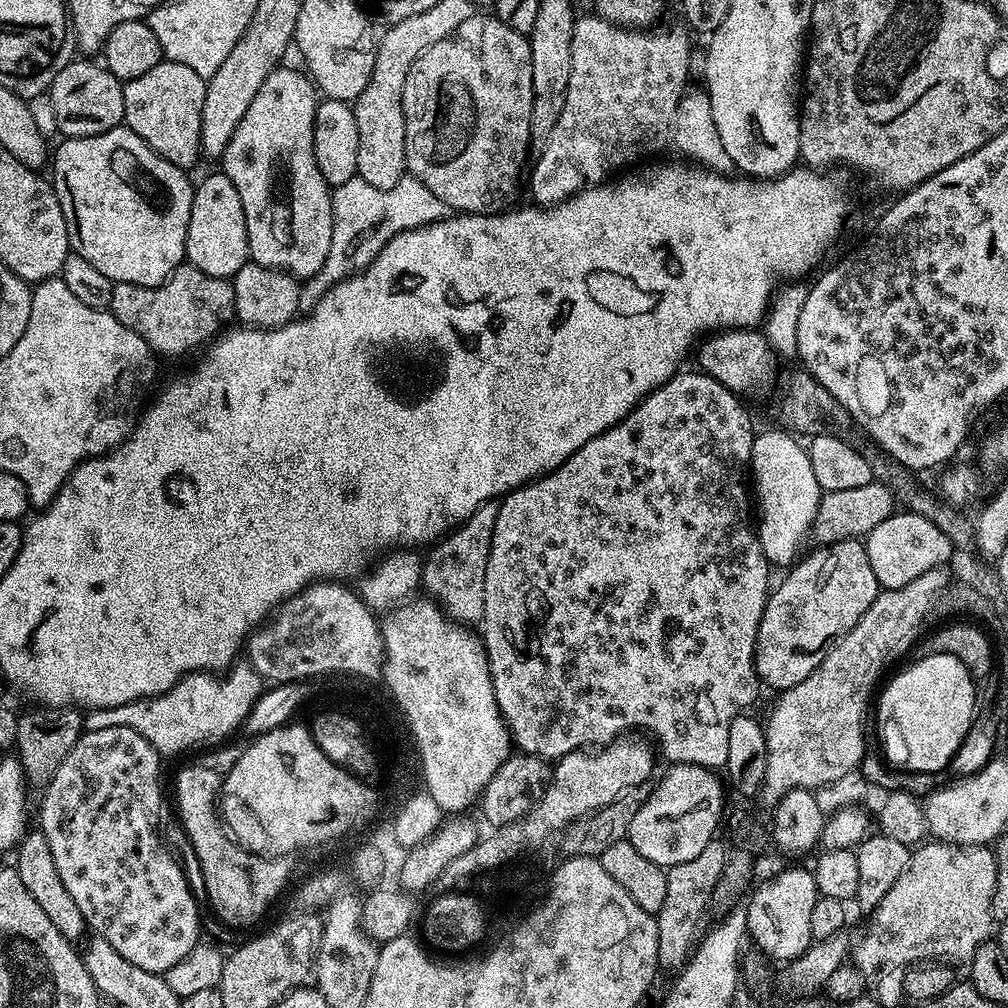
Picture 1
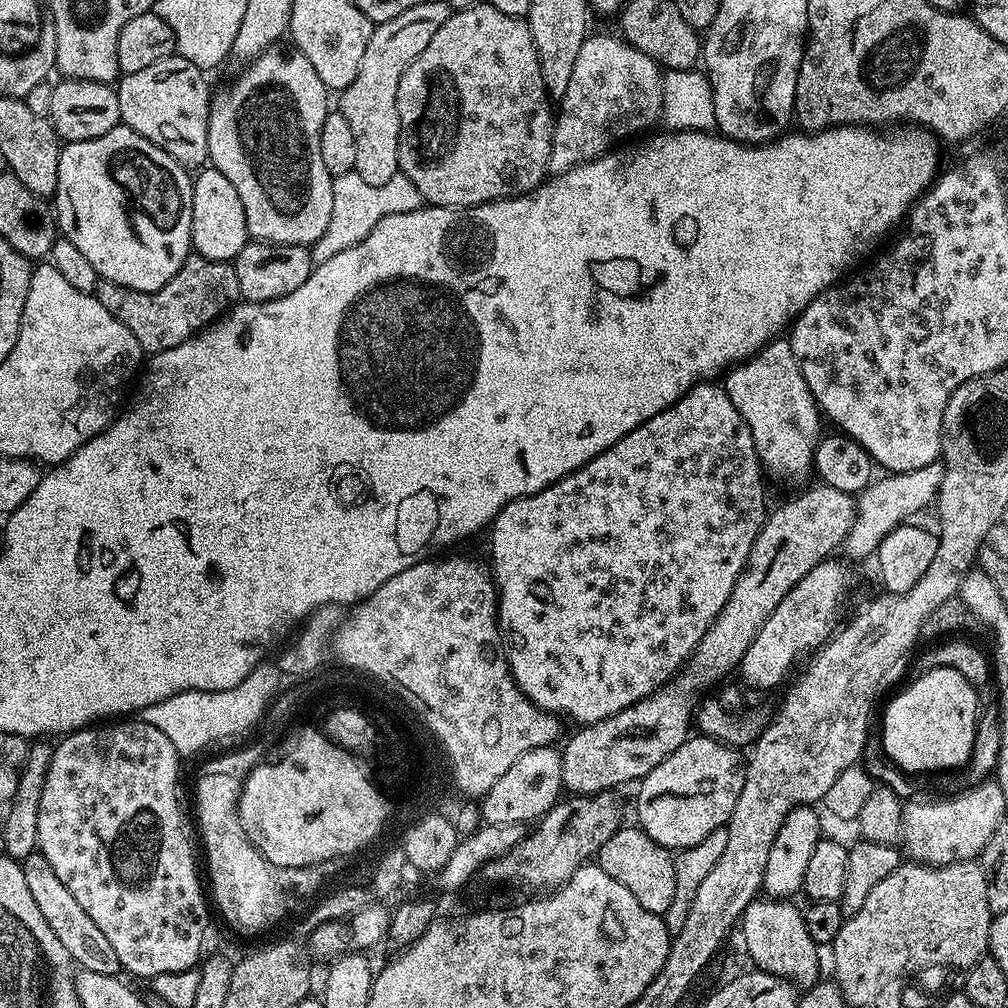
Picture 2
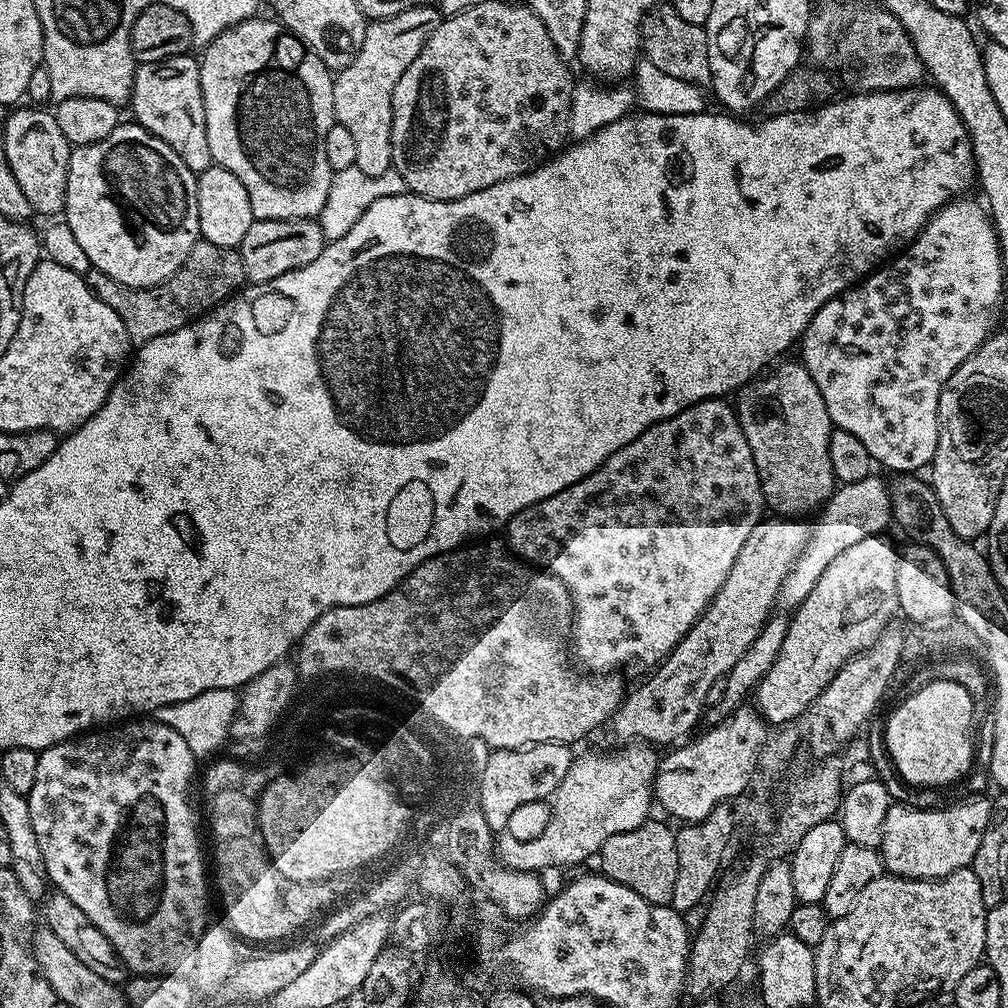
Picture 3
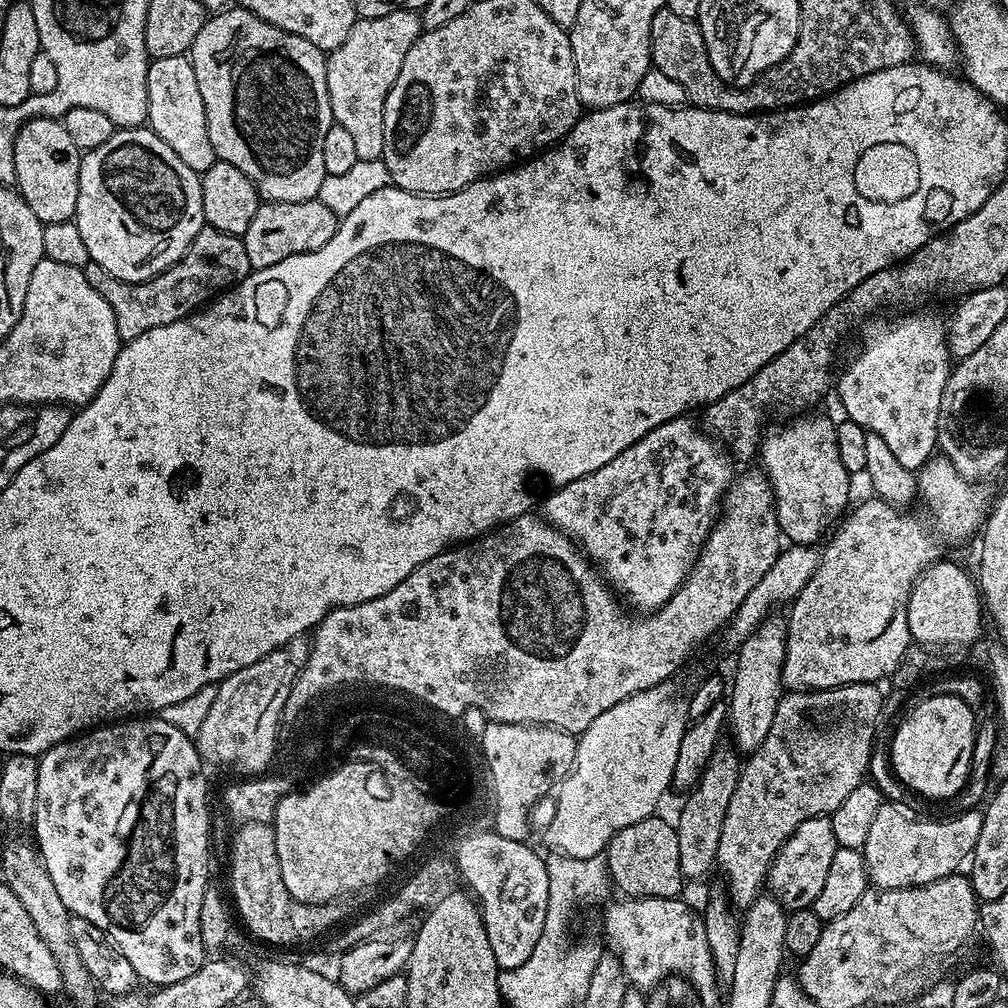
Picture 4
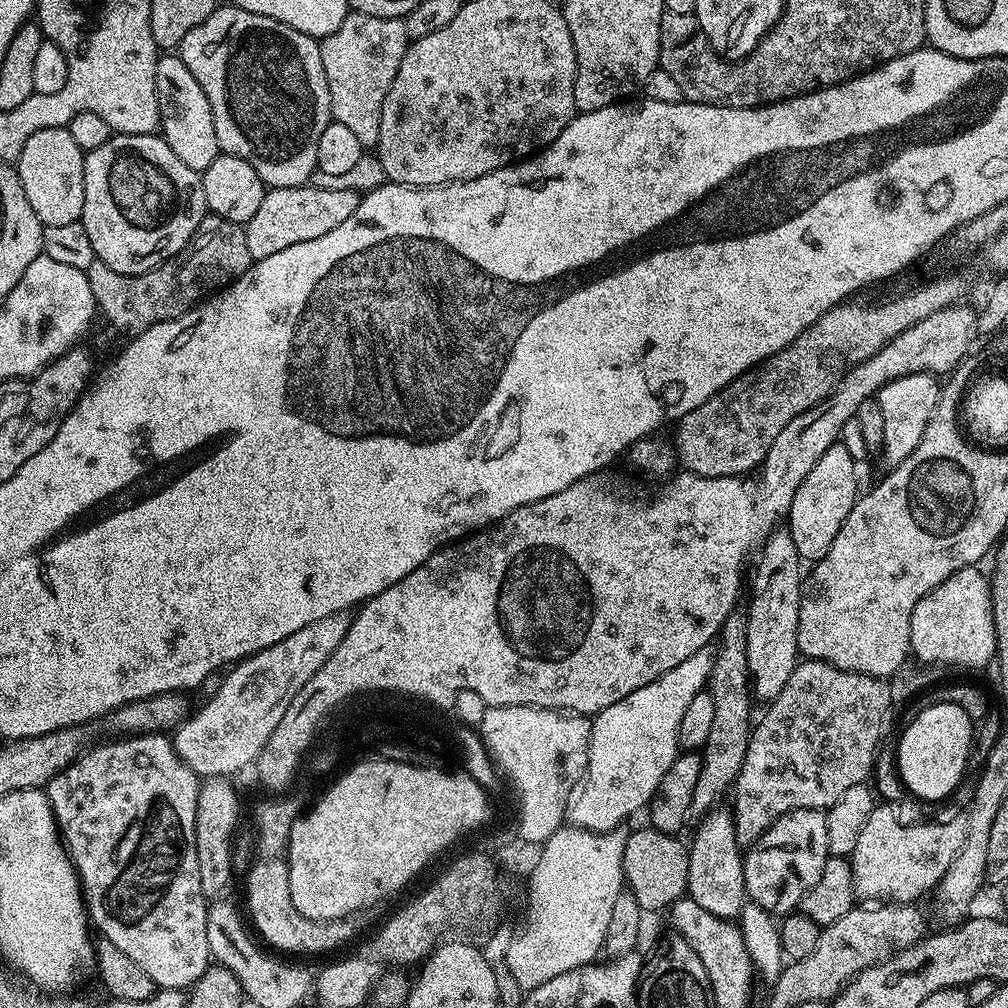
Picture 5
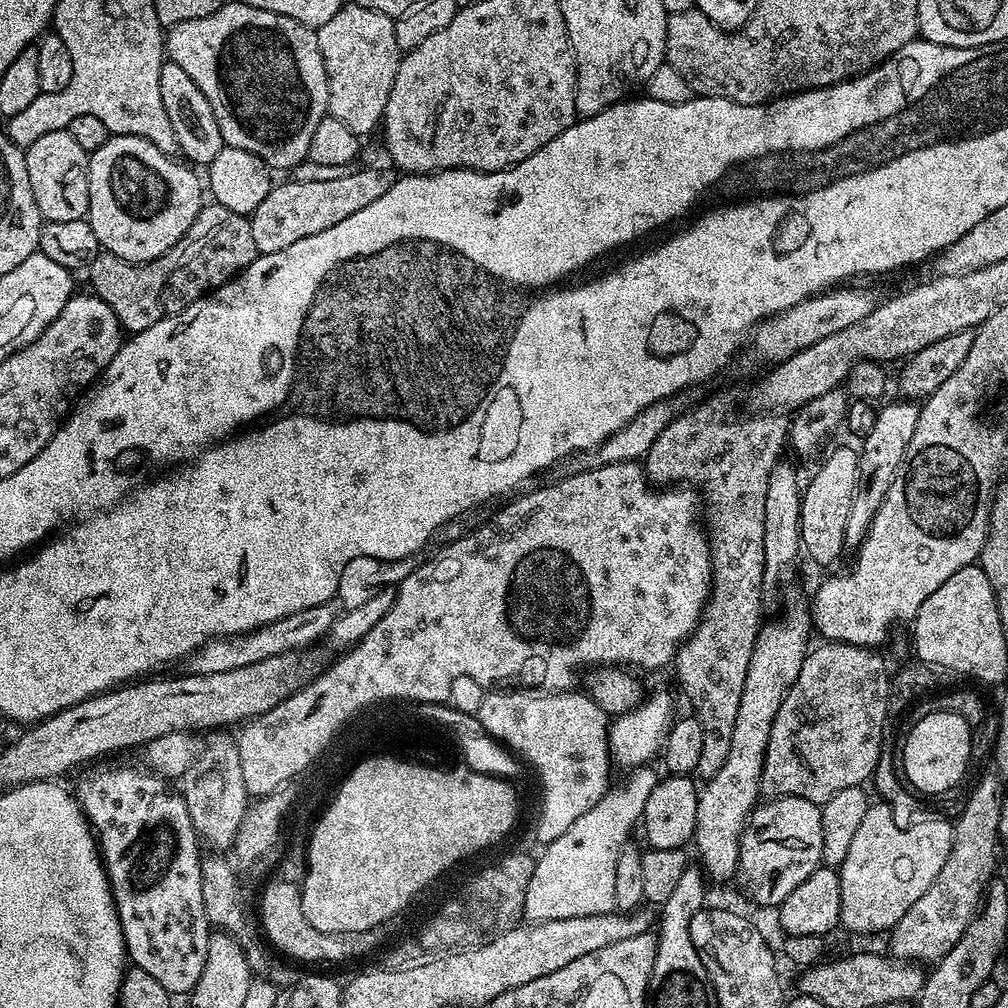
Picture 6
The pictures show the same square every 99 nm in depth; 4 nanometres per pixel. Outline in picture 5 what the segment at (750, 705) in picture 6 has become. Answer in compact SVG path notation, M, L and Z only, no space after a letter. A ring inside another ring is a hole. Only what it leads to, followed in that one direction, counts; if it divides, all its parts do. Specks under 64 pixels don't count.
M713 810L703 817L699 821L700 829L690 839L687 895L719 920L735 921L746 903L744 852L736 841L731 811L720 811Z

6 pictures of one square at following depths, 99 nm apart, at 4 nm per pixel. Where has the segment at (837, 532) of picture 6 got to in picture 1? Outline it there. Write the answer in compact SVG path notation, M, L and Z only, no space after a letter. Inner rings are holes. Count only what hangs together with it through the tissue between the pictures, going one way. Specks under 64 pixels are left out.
M726 328L707 337L700 348L699 367L722 386L726 386L741 398L764 396L772 387L777 387L776 360L778 353L770 346L763 331L756 328Z

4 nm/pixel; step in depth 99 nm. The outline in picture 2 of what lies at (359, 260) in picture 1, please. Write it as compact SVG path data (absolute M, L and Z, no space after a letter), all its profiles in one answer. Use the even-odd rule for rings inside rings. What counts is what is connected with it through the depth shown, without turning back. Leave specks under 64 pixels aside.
M353 170L335 177L332 181L332 189L334 206L330 210L330 226L326 226L322 238L318 238L310 246L313 265L326 262L326 258L362 242L366 234L370 234L370 230L374 230L374 226L382 222L382 218L390 214L409 212L421 207L422 204L418 186L414 186L414 182L410 182L410 178L402 174L390 178L390 182L382 186L370 186L370 182L362 182L359 174Z

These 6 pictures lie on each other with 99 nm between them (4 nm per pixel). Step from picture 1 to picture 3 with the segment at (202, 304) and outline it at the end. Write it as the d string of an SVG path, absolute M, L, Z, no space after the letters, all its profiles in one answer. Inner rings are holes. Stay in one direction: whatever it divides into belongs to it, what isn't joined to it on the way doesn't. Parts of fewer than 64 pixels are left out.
M203 238L196 241L186 262L182 262L175 274L152 288L131 288L122 282L114 282L114 278L94 267L88 269L86 279L88 289L102 302L106 302L106 306L110 306L118 318L122 318L128 339L136 346L201 319L213 308L223 304L245 283L239 251L226 246L214 246L214 242L206 242Z

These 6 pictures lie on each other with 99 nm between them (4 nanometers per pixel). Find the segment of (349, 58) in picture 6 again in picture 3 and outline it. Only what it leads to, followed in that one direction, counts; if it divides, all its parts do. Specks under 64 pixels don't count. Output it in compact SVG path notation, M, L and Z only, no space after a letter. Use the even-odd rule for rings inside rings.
M421 2L393 16L373 19L365 27L362 46L354 62L335 73L332 81L335 123L346 126L346 130L350 130L354 137L354 162L362 174L377 176L386 174L392 168L390 130L394 86L398 86L398 78L406 74L410 62L418 58L422 46L426 46L430 34L434 34L441 19L439 7L432 5L431 8L428 2Z

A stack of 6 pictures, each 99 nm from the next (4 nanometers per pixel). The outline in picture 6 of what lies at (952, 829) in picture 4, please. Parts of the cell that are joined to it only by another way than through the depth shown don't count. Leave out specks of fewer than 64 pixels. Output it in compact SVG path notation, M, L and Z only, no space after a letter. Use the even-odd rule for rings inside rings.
M884 802L873 803L866 810L866 818L854 834L850 850L840 865L840 881L842 882L842 910L840 924L848 927L852 932L884 932L896 927L896 923L930 890L934 878L938 878L938 870L946 866L946 858L950 858L952 845L953 821L948 818L940 820L917 819L908 829L899 829L894 824L891 809Z

